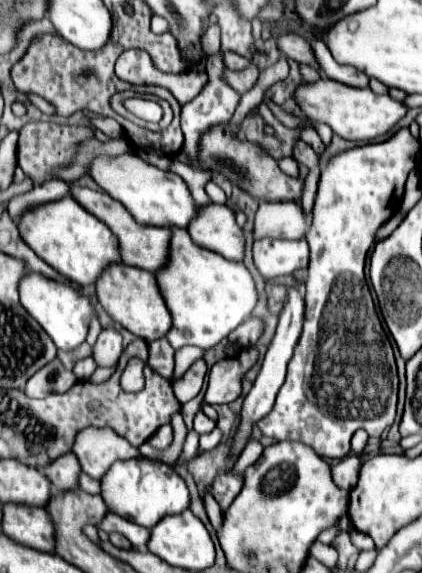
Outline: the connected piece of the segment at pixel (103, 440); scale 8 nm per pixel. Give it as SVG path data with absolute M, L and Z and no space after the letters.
M84 429L72 451L92 479L102 479L116 461L140 457L140 451L112 429Z

